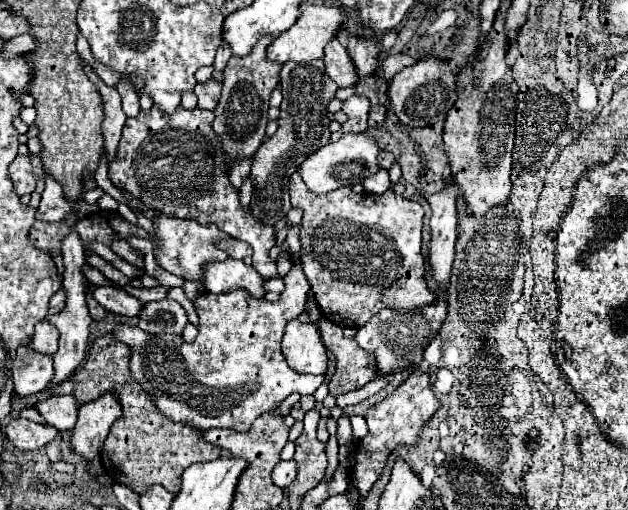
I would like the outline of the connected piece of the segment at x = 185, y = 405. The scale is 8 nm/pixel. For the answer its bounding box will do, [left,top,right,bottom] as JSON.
[114,258,324,432]

